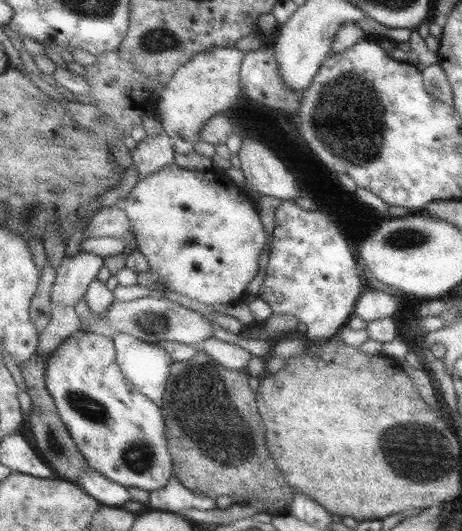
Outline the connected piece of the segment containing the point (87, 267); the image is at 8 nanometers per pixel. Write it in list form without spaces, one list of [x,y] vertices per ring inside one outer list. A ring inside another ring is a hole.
[[[80,252],[74,257],[67,257],[59,269],[59,278],[54,286],[53,304],[76,306],[82,299],[86,299],[100,269],[104,267],[104,261],[104,256],[90,252]]]

